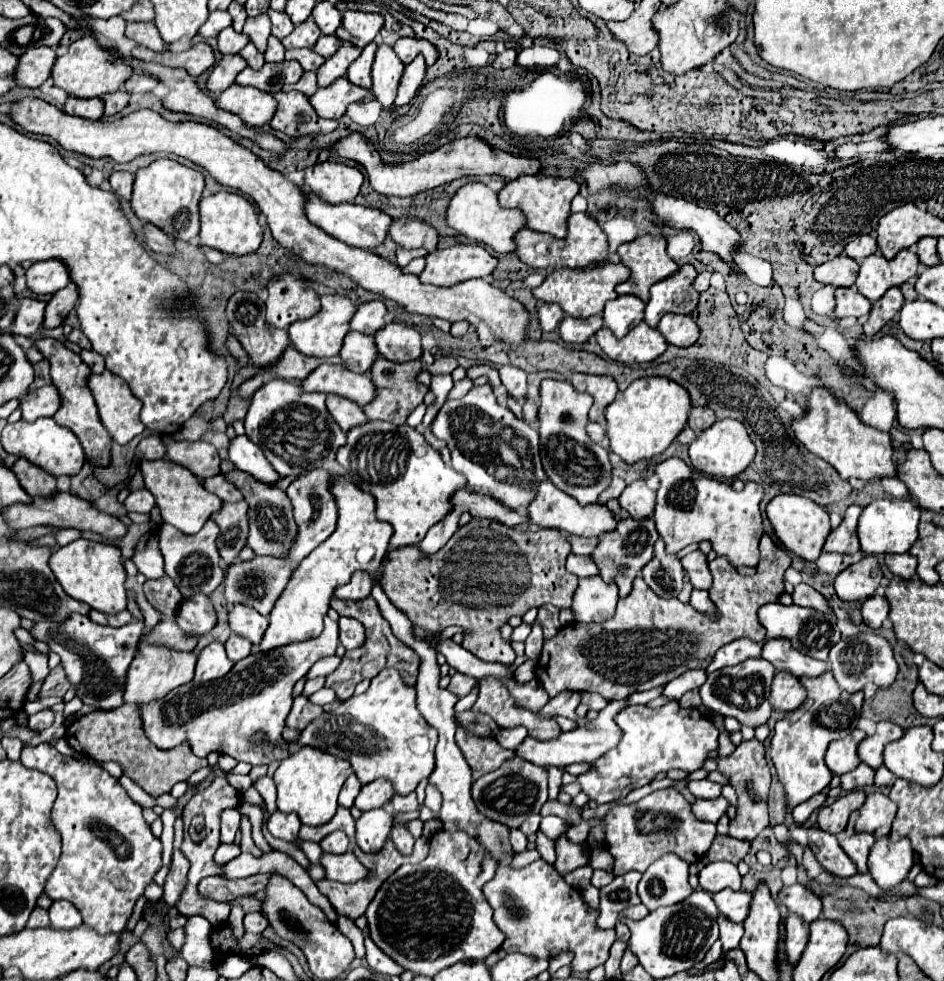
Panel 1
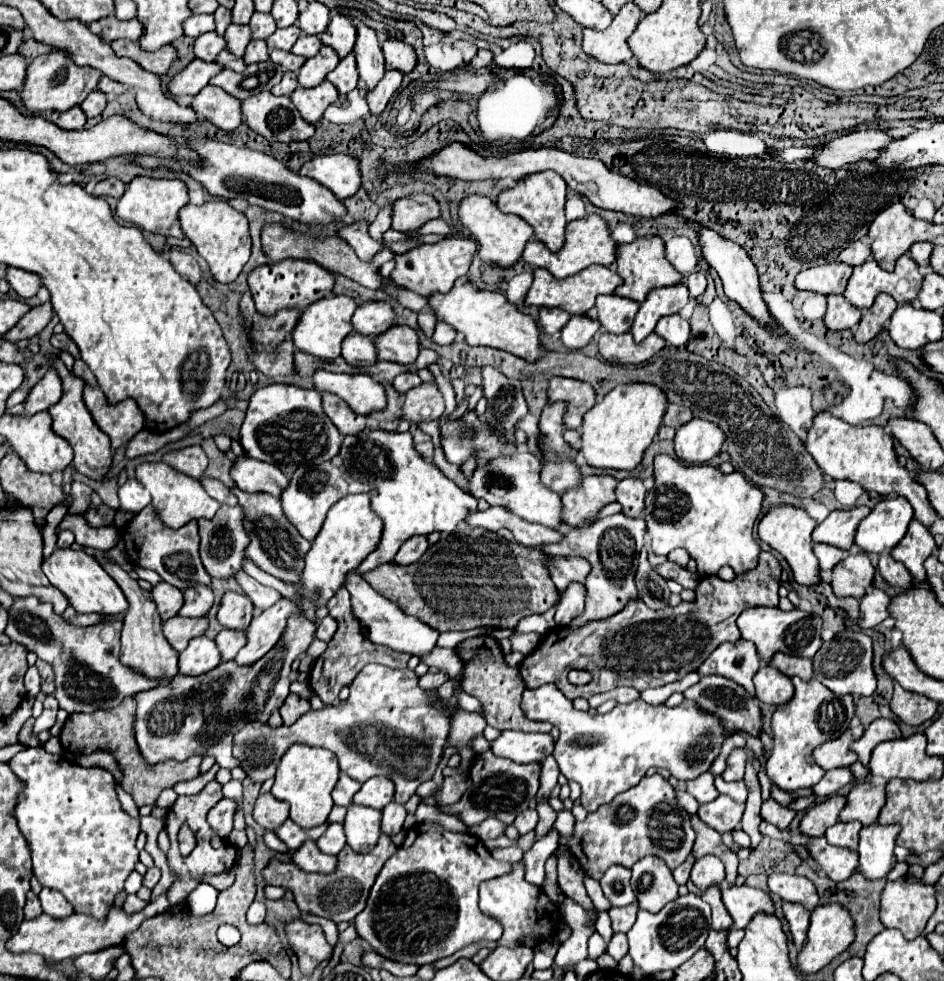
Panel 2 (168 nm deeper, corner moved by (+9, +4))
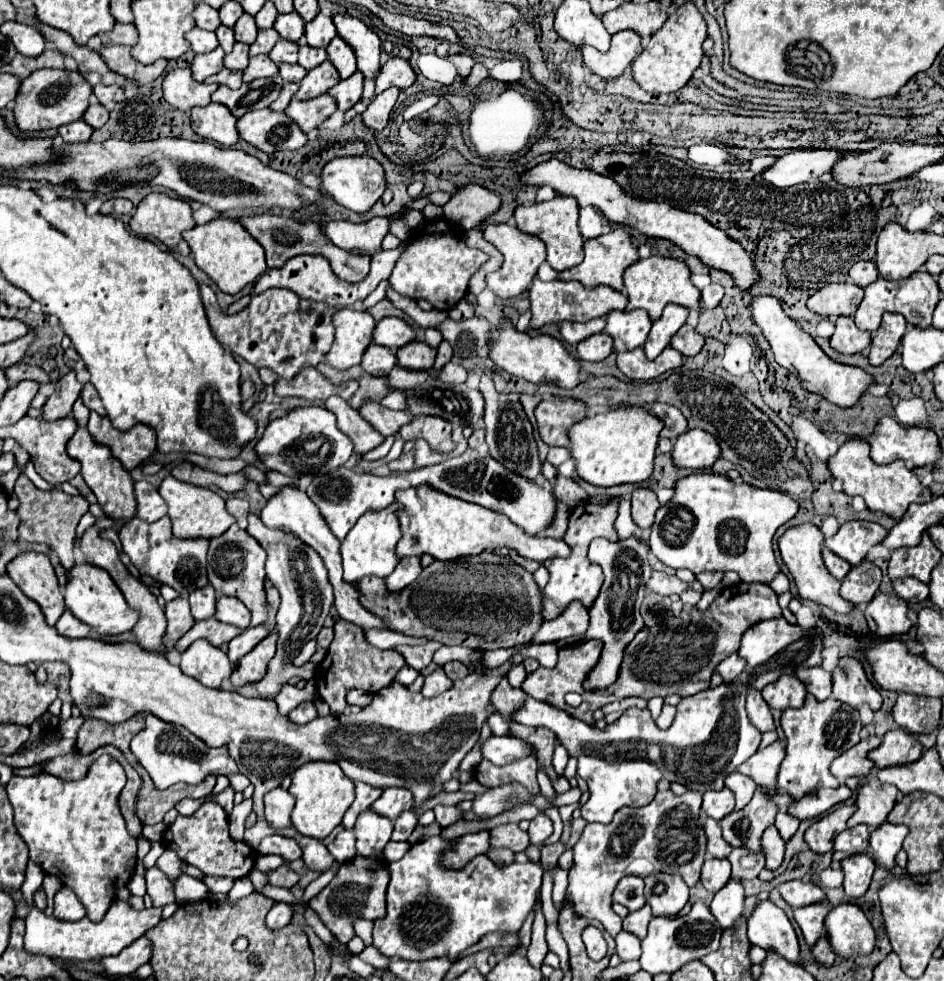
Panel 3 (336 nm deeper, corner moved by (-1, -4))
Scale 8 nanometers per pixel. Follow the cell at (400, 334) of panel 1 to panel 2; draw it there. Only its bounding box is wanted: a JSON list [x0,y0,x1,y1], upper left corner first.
[374,326,418,364]

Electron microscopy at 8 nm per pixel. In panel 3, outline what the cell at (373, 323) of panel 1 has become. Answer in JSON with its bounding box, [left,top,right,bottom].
[374,318,414,350]

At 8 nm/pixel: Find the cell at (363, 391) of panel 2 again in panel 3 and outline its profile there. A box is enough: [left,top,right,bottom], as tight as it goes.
[360,402,412,436]

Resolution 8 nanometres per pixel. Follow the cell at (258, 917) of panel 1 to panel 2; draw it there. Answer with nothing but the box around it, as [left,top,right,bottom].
[246,902,266,924]

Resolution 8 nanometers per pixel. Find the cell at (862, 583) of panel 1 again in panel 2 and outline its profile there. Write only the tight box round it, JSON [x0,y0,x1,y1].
[832,552,874,598]

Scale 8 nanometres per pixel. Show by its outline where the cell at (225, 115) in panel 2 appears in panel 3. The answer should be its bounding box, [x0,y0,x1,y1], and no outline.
[190,102,240,146]

